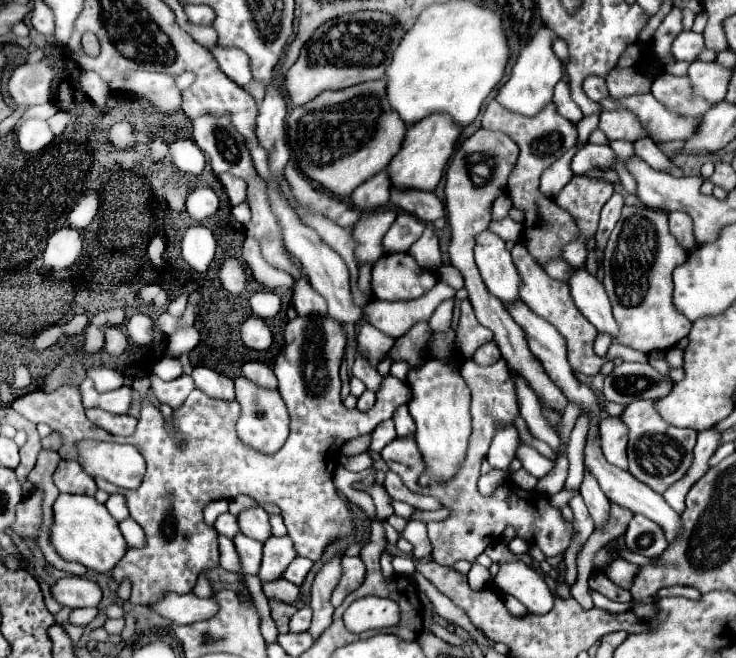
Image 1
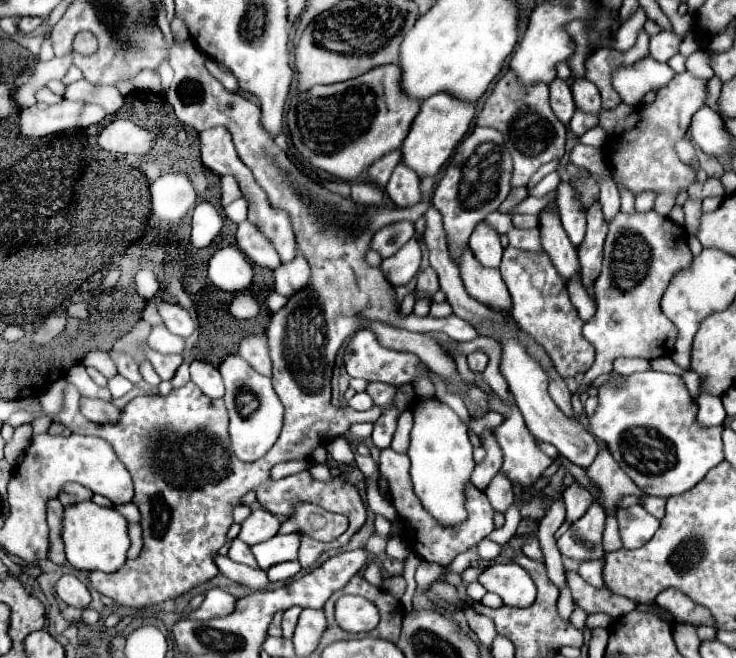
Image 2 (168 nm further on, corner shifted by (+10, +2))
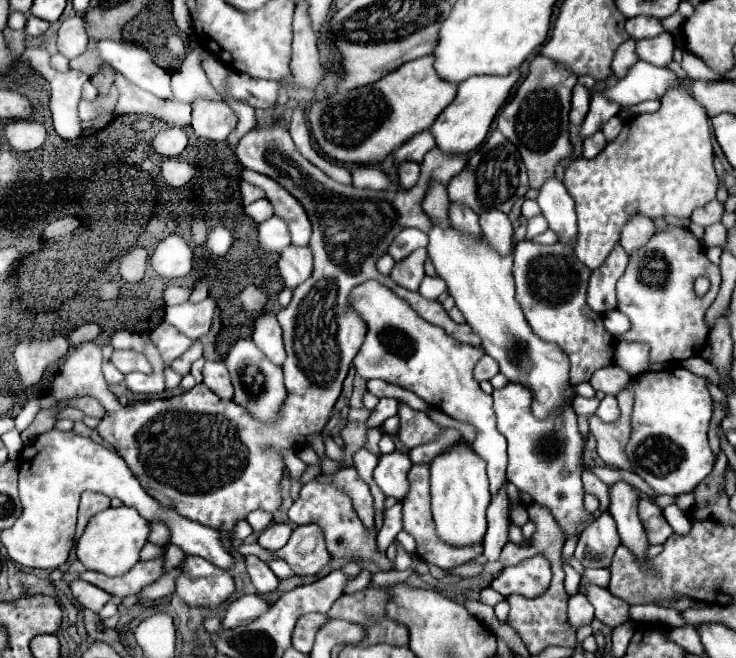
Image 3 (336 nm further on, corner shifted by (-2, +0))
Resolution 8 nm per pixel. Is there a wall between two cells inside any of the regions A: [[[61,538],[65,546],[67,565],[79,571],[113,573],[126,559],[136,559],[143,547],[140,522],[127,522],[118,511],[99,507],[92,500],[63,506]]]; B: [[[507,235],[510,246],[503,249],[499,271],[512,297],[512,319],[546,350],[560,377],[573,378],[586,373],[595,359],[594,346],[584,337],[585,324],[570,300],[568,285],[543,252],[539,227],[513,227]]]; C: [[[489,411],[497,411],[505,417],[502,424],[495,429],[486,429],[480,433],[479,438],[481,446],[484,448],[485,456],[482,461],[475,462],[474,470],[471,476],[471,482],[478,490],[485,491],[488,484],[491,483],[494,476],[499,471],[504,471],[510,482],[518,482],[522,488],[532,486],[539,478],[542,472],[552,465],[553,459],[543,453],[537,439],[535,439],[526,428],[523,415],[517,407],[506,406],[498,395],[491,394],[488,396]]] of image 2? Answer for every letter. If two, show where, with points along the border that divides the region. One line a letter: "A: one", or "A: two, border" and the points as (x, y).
A: two, border (127, 522), (127, 534), (130, 542), (126, 551), (127, 557)
B: two, border (510, 246), (531, 252), (542, 252)
C: two, border (495, 429), (496, 442), (502, 453), (501, 469)

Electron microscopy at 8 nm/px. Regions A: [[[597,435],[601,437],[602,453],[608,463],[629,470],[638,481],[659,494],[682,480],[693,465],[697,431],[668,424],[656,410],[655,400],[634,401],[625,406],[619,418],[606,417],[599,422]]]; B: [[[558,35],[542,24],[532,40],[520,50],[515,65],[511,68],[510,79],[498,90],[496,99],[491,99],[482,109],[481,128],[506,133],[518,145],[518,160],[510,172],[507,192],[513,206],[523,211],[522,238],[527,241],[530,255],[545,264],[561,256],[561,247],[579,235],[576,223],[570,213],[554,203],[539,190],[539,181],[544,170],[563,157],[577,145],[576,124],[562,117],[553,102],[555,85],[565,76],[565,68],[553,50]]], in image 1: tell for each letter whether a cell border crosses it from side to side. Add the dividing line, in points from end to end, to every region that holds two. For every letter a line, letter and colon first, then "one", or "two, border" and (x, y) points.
A: two, border (619, 417), (626, 427), (626, 458), (629, 469)
B: two, border (495, 99), (510, 110), (524, 115), (535, 114), (552, 100)

